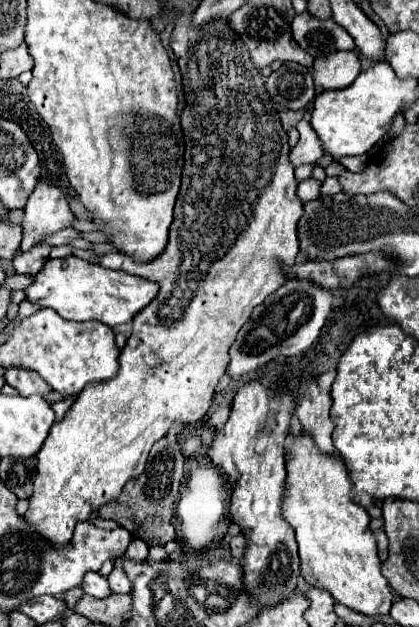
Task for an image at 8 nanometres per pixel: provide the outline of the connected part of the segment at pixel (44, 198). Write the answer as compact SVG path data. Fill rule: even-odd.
M43 179L37 181L23 211L21 251L29 251L43 235L71 227L71 221L75 219L67 205L65 193Z

